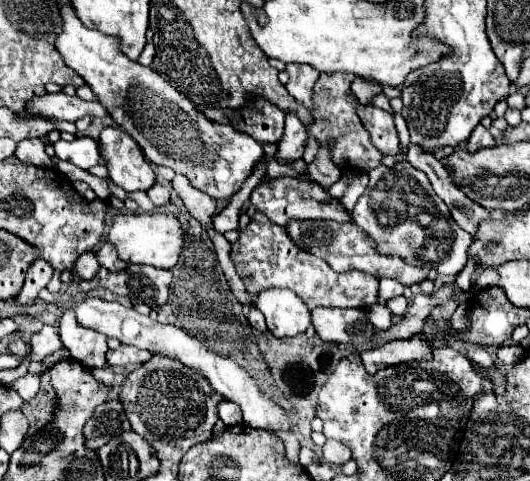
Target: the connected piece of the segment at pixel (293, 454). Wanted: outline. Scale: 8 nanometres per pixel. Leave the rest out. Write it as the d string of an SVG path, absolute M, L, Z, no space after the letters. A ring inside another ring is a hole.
M269 429L269 431L271 431L273 435L277 435L279 439L283 439L289 461L299 463L299 461L297 461L297 459L299 459L299 439L297 439L297 435L295 435L293 431L275 431L275 429Z

